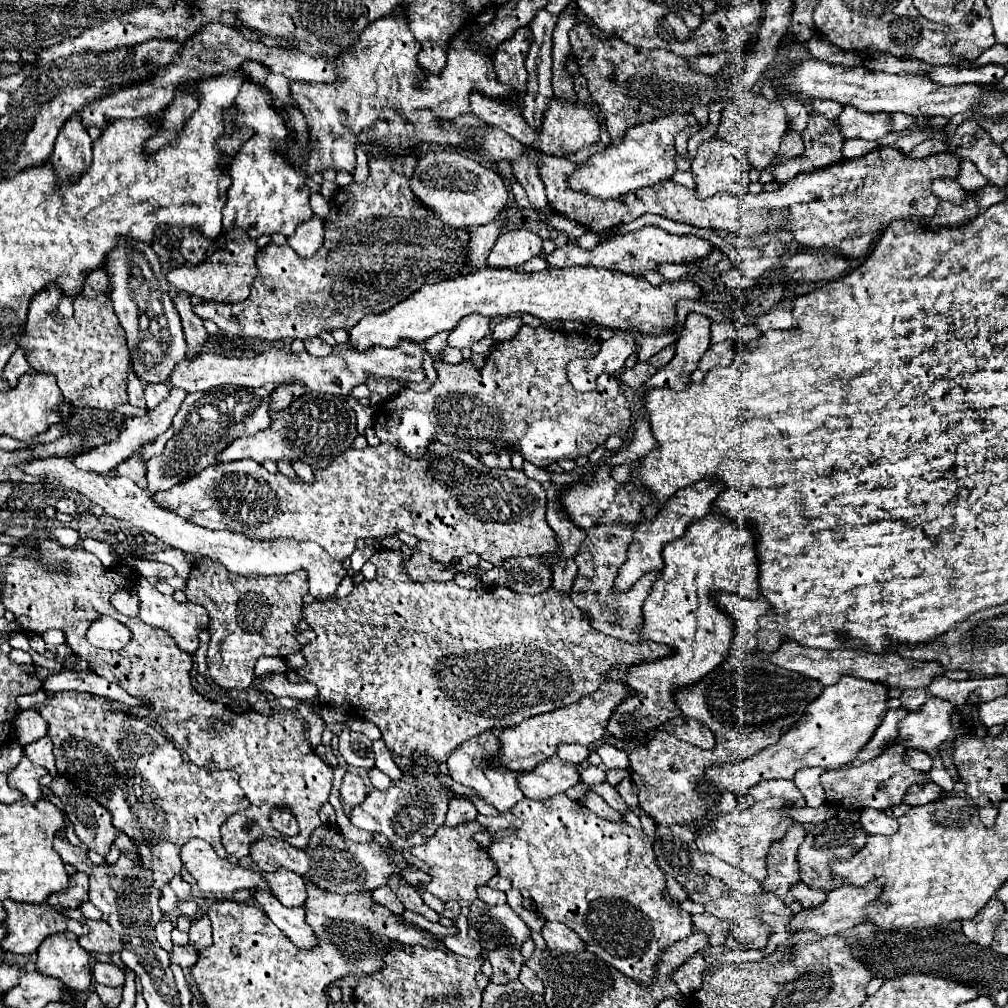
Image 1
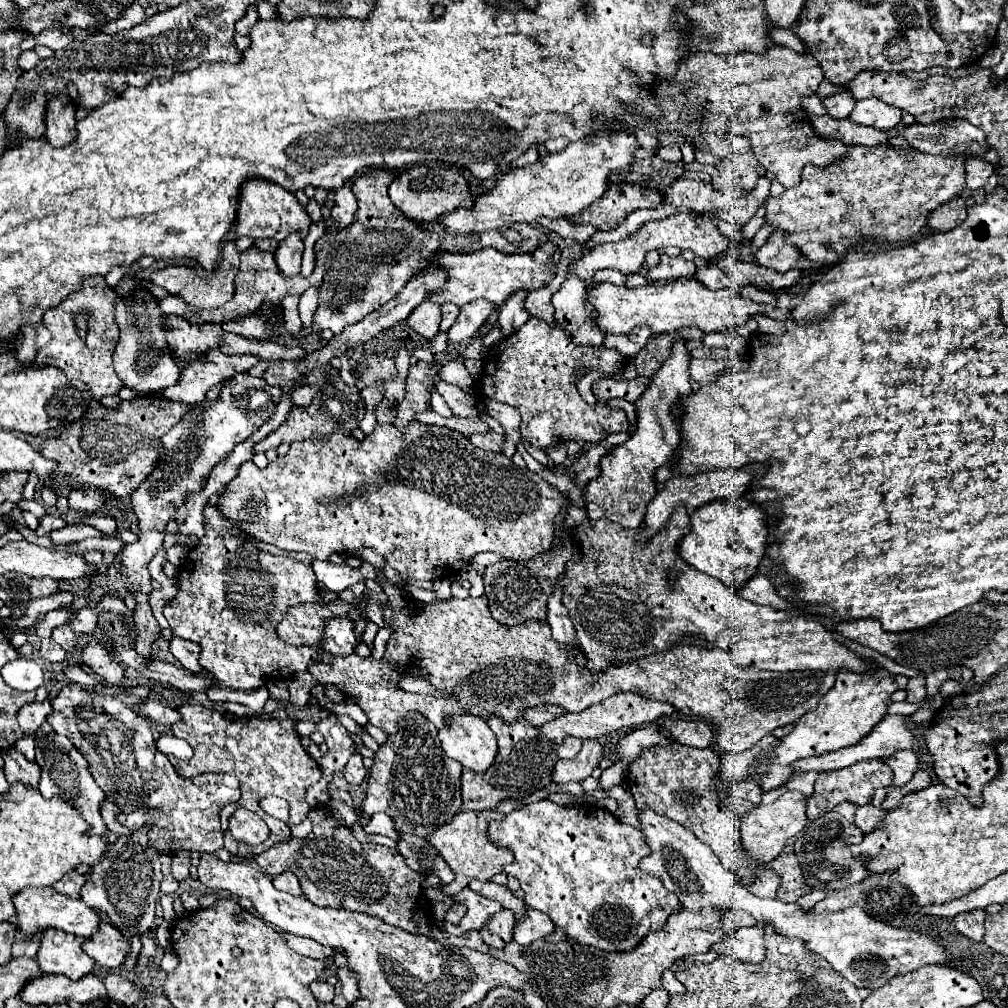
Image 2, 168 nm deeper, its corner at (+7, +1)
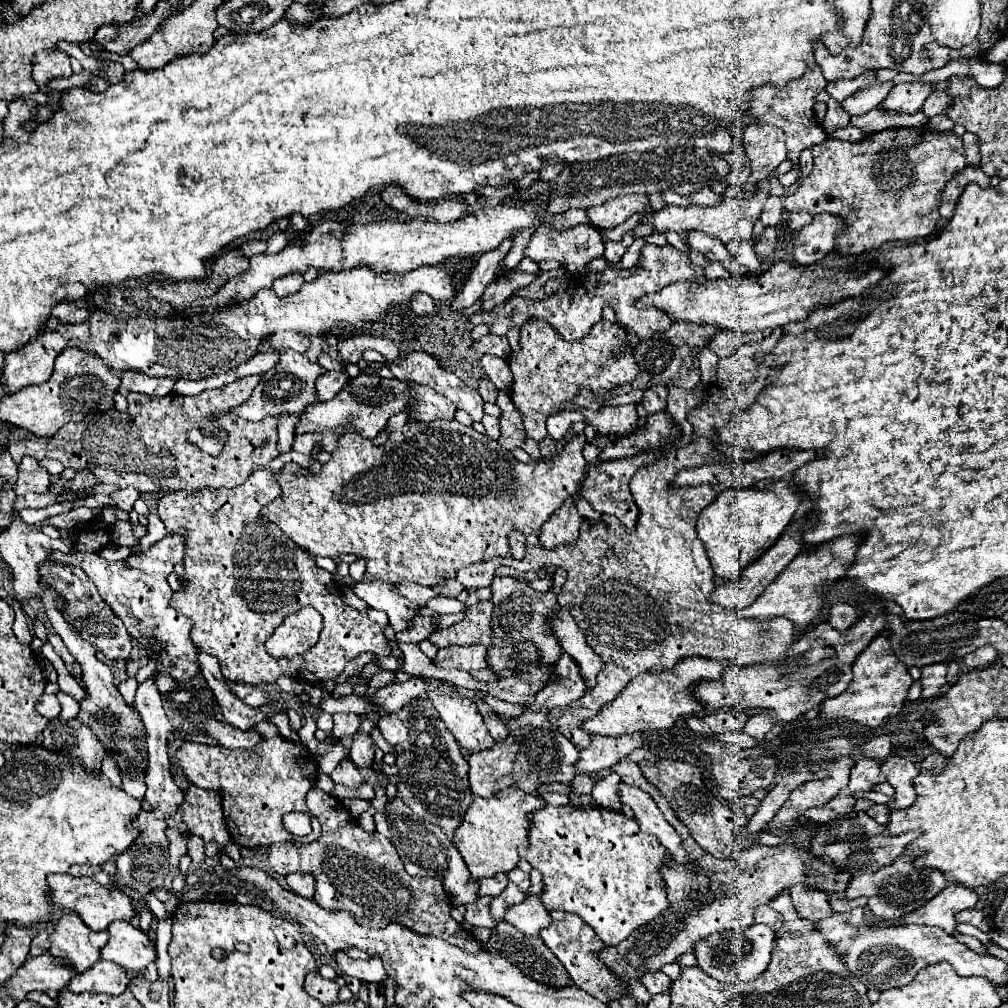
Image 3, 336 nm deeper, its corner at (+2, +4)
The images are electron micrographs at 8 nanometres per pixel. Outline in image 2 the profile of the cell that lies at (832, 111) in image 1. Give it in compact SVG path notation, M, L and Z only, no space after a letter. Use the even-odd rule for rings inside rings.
M842 91L842 93L836 93L832 97L826 97L822 103L828 109L828 115L836 117L836 119L846 119L848 113L852 113L852 105L856 105L852 93L848 93L848 91Z

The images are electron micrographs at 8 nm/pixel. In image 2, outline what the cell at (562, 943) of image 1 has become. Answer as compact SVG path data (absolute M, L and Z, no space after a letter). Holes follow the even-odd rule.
M526 907L526 913L516 919L514 925L514 941L520 945L530 945L536 939L544 939L554 931L554 923L546 913Z

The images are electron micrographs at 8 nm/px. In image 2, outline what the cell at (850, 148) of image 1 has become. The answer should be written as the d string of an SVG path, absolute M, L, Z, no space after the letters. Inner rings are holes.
M774 47L770 53L762 53L762 55L758 55L758 53L740 53L740 55L736 55L736 57L691 55L684 63L680 63L678 73L676 73L674 81L672 81L670 85L664 85L664 81L661 81L660 85L654 87L654 91L656 92L657 99L662 101L662 107L664 107L664 111L666 111L664 117L662 117L662 119L664 119L664 129L676 131L676 133L680 133L680 135L690 137L696 151L709 152L720 159L726 159L726 157L732 157L732 155L734 155L734 149L732 149L732 147L736 147L736 143L730 141L730 135L744 135L744 137L750 137L750 141L752 141L752 145L754 145L754 155L756 155L756 159L760 161L760 165L762 165L766 171L772 171L772 173L776 175L776 179L788 189L788 187L796 187L796 185L800 183L802 167L804 167L808 161L812 161L812 163L818 165L818 167L826 167L832 159L840 159L840 157L844 157L846 151L848 151L848 145L844 145L842 141L824 141L822 137L816 137L816 133L812 133L810 117L808 117L806 111L802 109L802 99L804 99L804 97L810 97L810 95L816 95L816 89L818 89L818 85L820 85L822 81L824 81L824 73L822 73L818 61L816 61L812 55L808 55L808 53L796 53L796 51L786 49L786 47ZM698 107L702 107L702 109L708 111L708 113L702 115L702 123L690 123L688 117L692 117L692 113L694 113Z

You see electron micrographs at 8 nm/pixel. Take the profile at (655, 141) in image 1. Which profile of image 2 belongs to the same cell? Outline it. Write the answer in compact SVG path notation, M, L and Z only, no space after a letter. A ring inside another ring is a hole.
M612 133L610 137L590 137L590 141L570 143L564 151L542 157L534 165L524 169L512 169L502 175L496 185L486 193L474 199L472 209L456 209L438 219L438 225L450 237L468 237L480 235L490 229L498 229L510 243L520 241L520 233L512 229L516 223L534 225L538 217L558 219L572 217L582 211L582 207L598 201L608 189L608 175L614 171L630 171L634 153L638 151L638 141L630 133Z

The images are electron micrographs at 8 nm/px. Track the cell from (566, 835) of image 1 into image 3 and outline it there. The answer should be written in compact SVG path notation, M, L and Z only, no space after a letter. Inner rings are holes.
M545 806L529 818L529 854L523 858L541 872L543 892L541 902L547 910L565 910L579 914L603 940L605 946L617 946L633 930L655 920L663 910L669 908L665 880L661 870L667 866L669 850L653 836L643 834L637 822L623 812L593 806L577 810L573 806Z

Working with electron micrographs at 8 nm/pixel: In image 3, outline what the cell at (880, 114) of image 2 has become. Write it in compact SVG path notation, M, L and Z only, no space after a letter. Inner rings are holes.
M897 84L891 88L887 98L879 104L885 112L899 112L899 114L915 114L921 110L925 98L931 94L931 84Z

